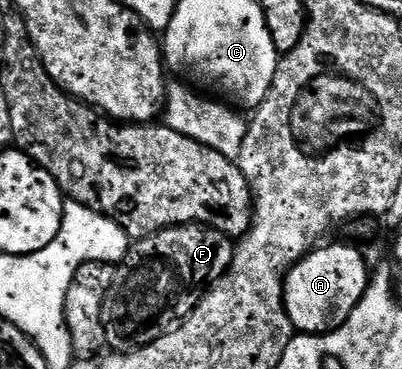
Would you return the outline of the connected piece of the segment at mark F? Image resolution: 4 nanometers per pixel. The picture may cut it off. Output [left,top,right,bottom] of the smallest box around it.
[102,225,233,353]

